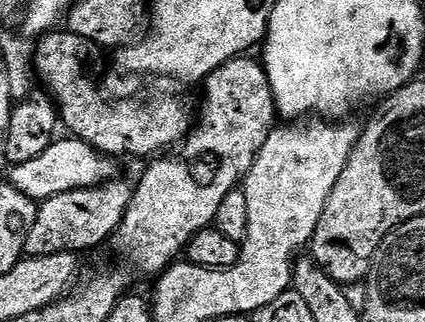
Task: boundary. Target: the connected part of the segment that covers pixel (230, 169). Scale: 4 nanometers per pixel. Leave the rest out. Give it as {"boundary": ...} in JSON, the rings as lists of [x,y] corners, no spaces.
{"boundary":[[[244,55],[228,60],[203,81],[205,97],[201,100],[201,121],[198,124],[196,121],[195,127],[180,145],[181,156],[165,154],[154,159],[154,164],[142,174],[141,181],[136,181],[127,214],[111,237],[111,244],[117,247],[118,254],[126,256],[135,267],[160,274],[174,263],[184,253],[191,238],[216,221],[223,198],[227,198],[231,189],[238,187],[248,176],[259,150],[263,150],[263,142],[267,142],[273,133],[279,117],[271,82],[265,73],[264,63],[260,59],[249,59],[248,55]]]}

